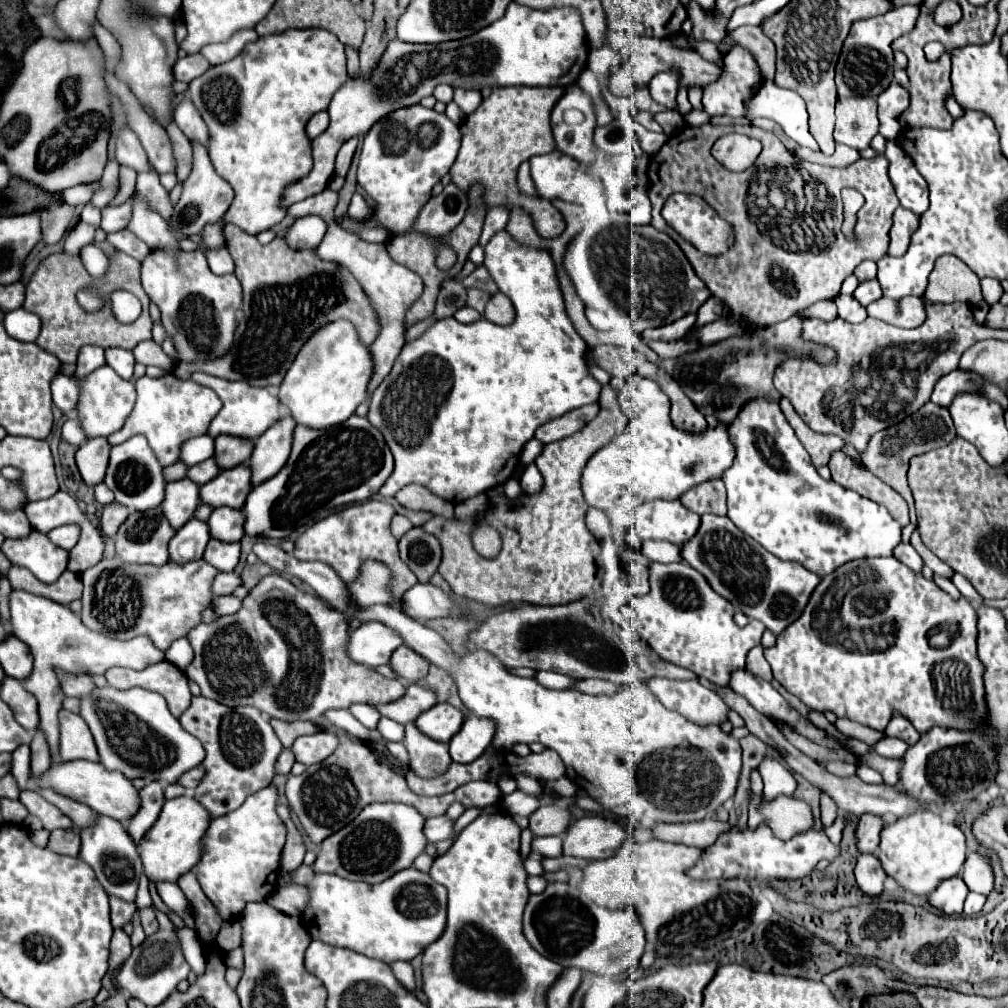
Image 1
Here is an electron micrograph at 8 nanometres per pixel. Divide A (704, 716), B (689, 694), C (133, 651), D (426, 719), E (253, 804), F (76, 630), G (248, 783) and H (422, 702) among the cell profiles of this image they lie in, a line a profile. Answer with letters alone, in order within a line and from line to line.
A B
C F
D
E
G
H

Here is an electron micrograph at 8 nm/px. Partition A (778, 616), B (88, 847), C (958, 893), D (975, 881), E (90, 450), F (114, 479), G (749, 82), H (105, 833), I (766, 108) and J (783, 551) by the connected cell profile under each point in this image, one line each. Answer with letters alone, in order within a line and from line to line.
A
B H
C
D
E
F
G
I
J

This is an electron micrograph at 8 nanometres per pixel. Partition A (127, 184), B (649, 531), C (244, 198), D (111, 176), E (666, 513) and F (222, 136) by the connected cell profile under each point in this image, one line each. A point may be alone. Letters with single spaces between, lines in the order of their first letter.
A
B E
C F
D

